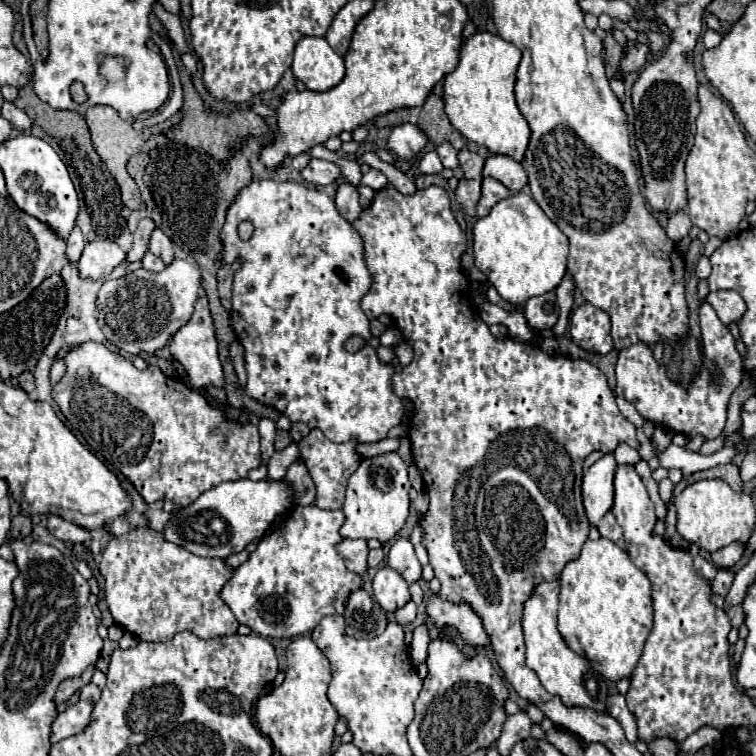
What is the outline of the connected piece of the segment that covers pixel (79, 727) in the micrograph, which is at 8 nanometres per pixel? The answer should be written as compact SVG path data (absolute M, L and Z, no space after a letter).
M93 683L85 685L81 689L81 697L75 705L67 707L63 713L57 715L55 723L53 723L53 735L51 735L51 741L57 743L65 737L71 737L71 735L77 735L81 733L89 721L91 721L91 713L93 713L93 707L95 703L99 701L101 697L101 689L95 687Z

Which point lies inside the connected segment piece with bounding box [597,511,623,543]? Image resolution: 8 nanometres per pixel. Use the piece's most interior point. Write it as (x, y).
(608, 527)

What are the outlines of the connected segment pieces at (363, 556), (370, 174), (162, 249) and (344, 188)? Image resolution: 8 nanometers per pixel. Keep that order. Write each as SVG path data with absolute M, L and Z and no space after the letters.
M345 539L341 543L337 543L337 553L343 557L345 565L363 575L367 571L367 553L369 553L369 547L367 547L367 541L365 539Z
M369 169L369 171L363 175L361 185L371 187L373 191L381 191L381 189L387 185L387 177L385 177L381 171L377 171L377 169Z
M161 229L153 231L151 241L149 241L149 251L155 253L157 257L161 257L165 265L169 265L173 261L173 243Z
M341 183L337 187L337 195L335 195L335 207L339 211L339 215L343 219L347 219L349 223L355 221L363 207L359 205L359 193L357 193L357 187L351 185L351 183Z

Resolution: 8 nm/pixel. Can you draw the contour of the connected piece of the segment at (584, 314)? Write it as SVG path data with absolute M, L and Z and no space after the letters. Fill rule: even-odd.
M583 303L571 311L569 323L571 323L569 327L571 339L581 349L599 355L607 355L613 349L613 339L609 333L611 321L605 311L589 303Z

